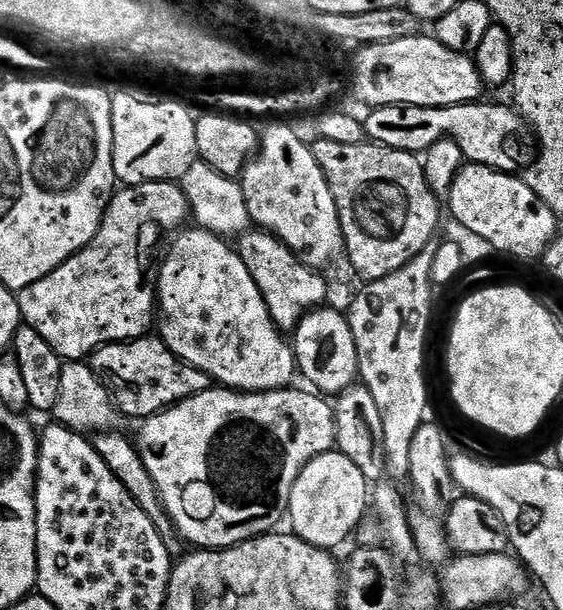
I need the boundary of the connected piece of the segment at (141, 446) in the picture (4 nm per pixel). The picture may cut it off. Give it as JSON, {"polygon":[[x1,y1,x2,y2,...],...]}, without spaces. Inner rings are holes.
{"polygon":[[210,386,206,392,200,392,191,398,172,404,170,408,162,408,161,411,148,417,142,423,145,425,142,426,141,433,135,436,135,445,137,451,140,452,143,466,147,468,147,472,158,488,162,504,177,530,177,535,184,541,188,542,189,540,193,543,190,545,194,549,220,550,231,548,246,539,245,528,241,528,238,524,235,524,231,530,227,530,224,528,223,522,217,521,216,518,205,520,205,516,209,516,207,506,213,505,209,488,205,488,205,448,209,448,209,440,213,437,213,432,217,432,217,428,221,428,221,424,225,424,225,420,233,420,233,416,246,416,248,420,258,420,259,423,265,424,265,428,269,428,273,431,273,436,277,436,281,454,289,458,286,459,283,466,285,477,283,477,283,483,281,483,281,500,289,500,293,483,299,478,302,465,309,464,316,456,322,456,323,453,330,451,336,445,333,443,338,443,337,417,334,405,324,395,318,394,316,391,305,390,309,392,300,392,299,389,293,387,286,386,259,392,246,392,224,386],[293,456,298,456,302,465,296,464,293,461]]}

